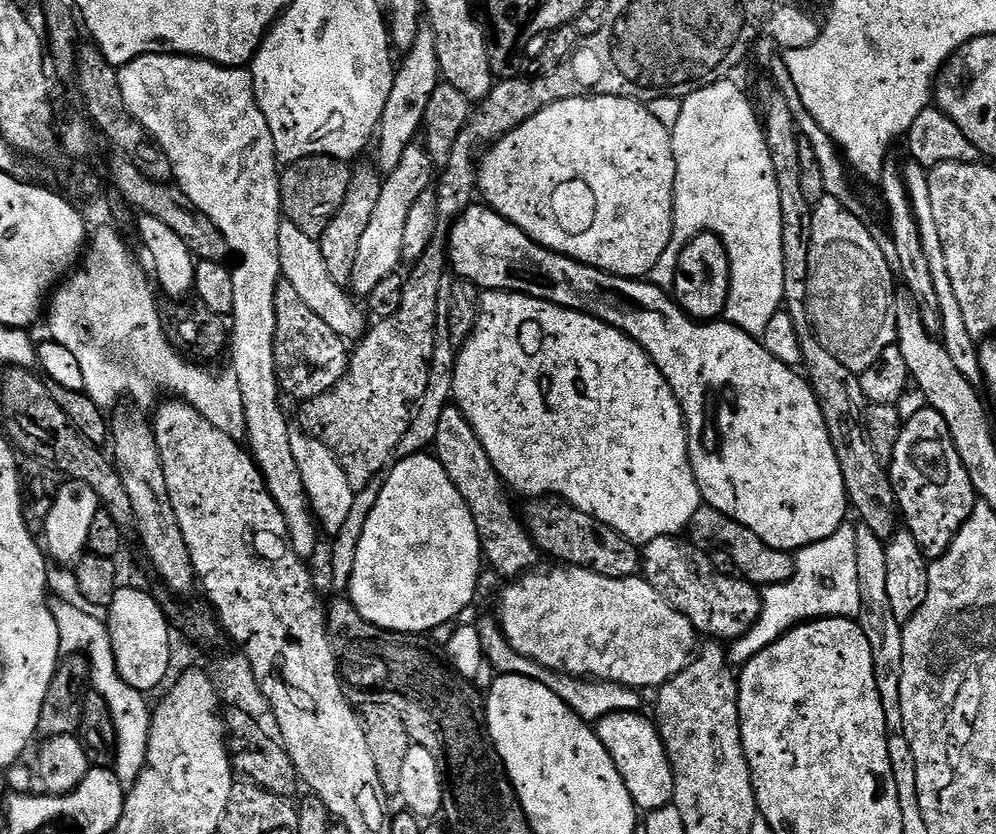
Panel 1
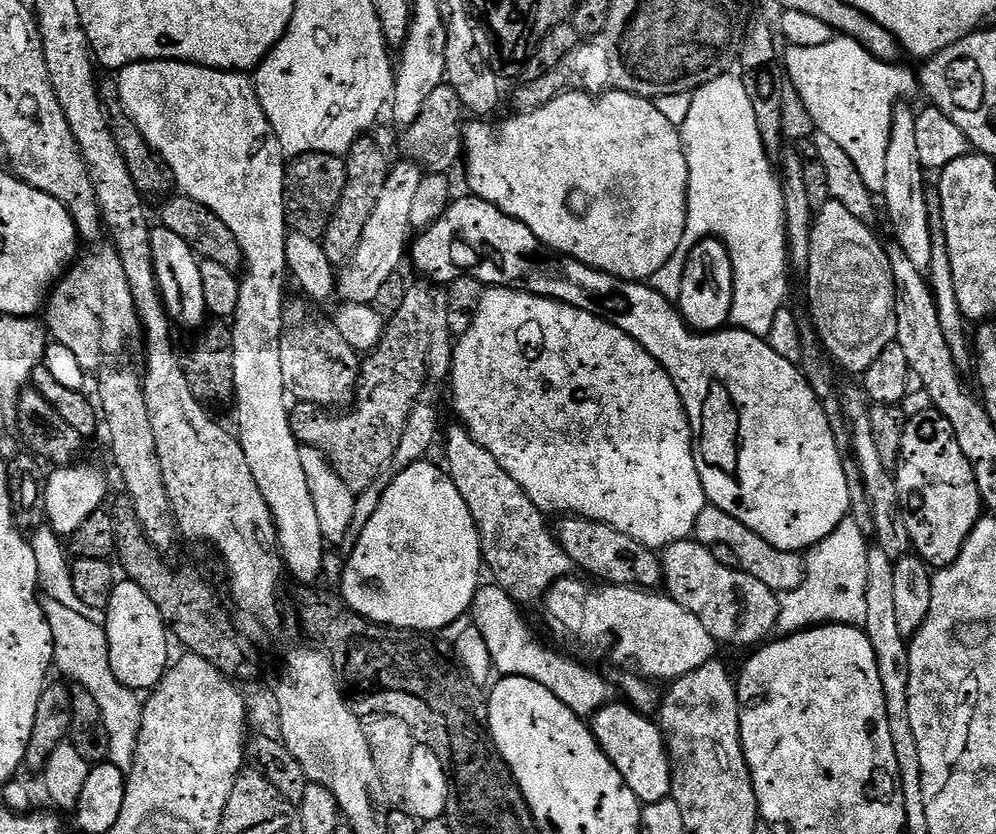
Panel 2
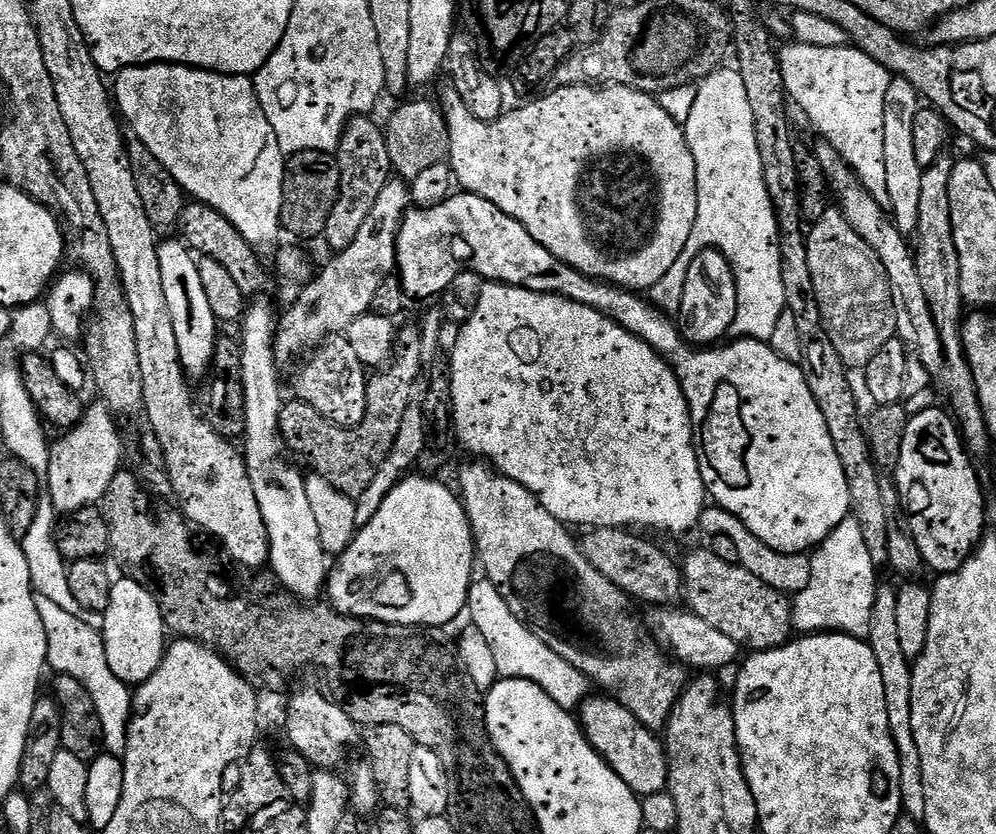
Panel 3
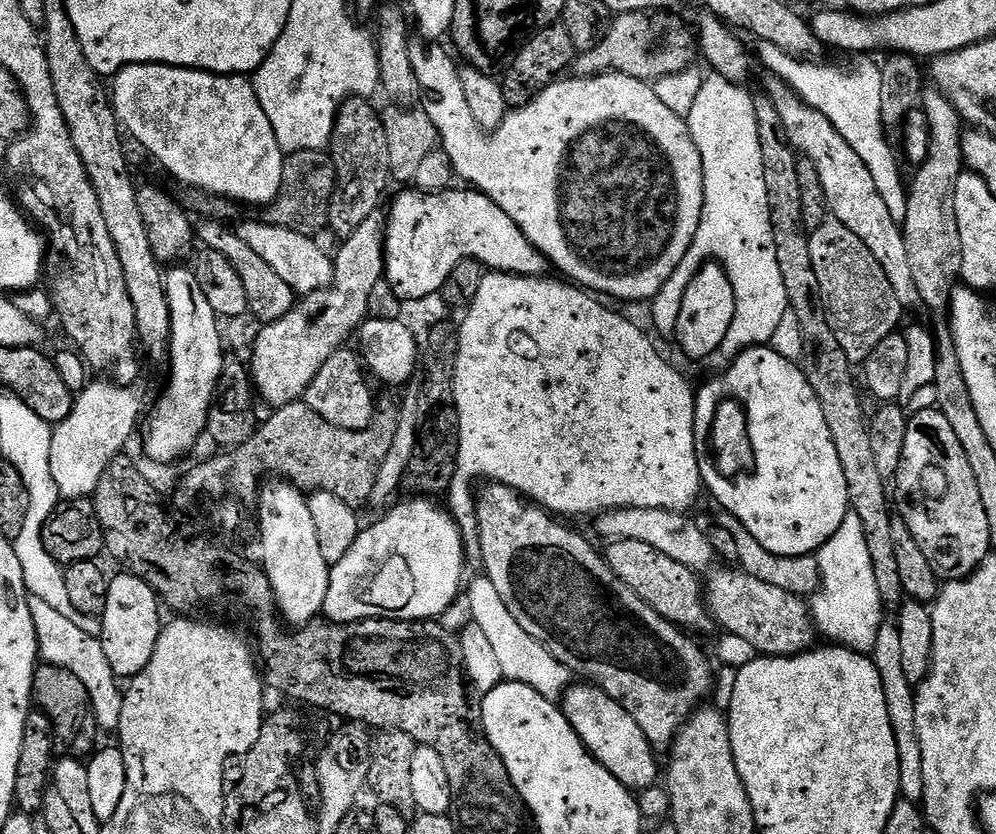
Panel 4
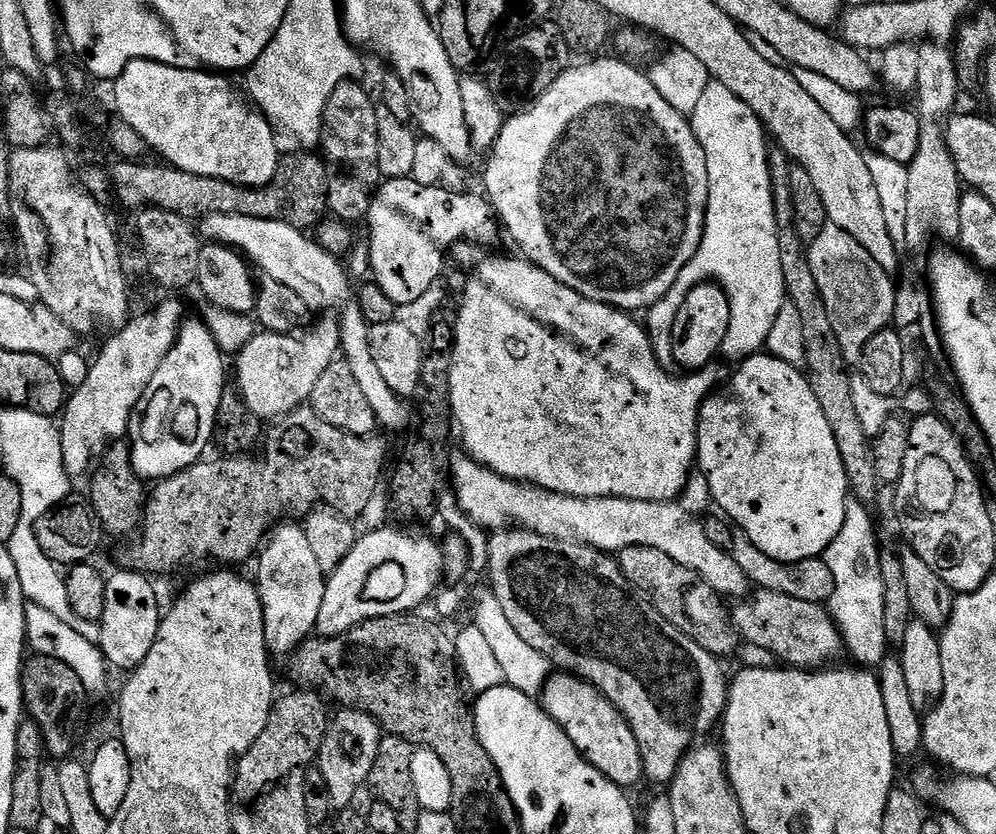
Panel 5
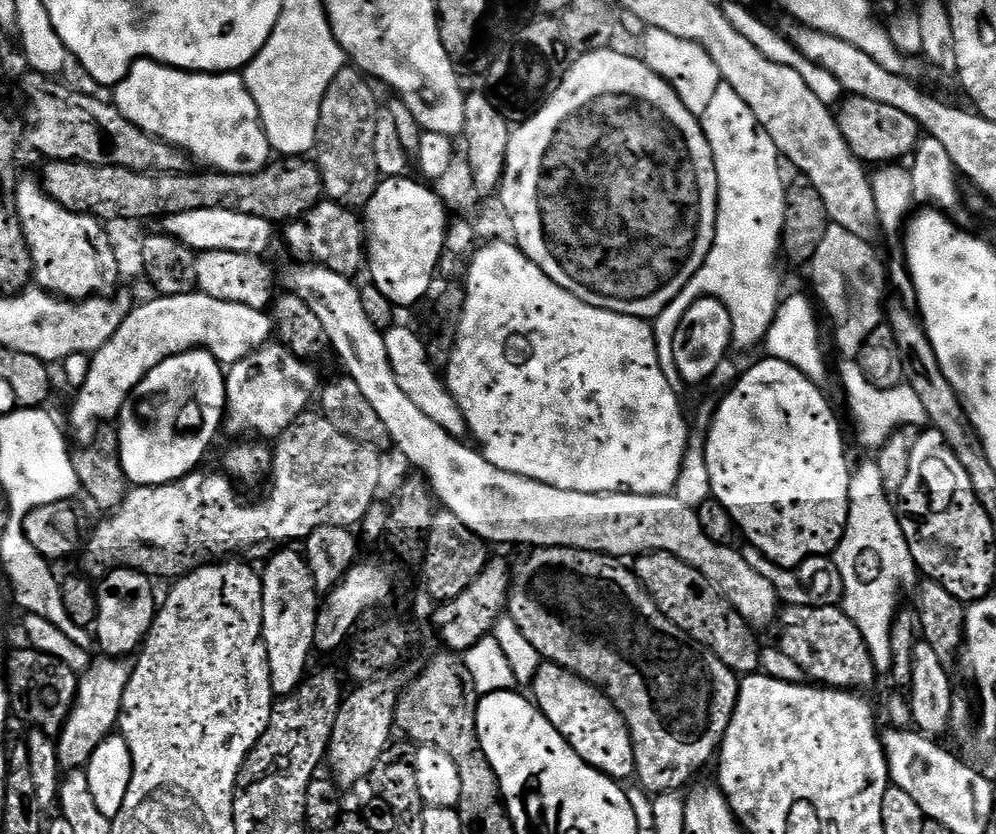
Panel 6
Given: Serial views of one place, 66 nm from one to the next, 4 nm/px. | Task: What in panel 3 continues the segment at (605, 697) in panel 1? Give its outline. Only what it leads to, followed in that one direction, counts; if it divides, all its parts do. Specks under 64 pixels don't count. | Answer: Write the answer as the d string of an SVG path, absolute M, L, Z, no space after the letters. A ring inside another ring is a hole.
M486 578L473 581L466 605L469 621L484 635L496 660L499 677L532 681L553 698L558 706L575 711L590 695L590 681L577 667L571 666L561 655L555 654L506 605L501 592Z

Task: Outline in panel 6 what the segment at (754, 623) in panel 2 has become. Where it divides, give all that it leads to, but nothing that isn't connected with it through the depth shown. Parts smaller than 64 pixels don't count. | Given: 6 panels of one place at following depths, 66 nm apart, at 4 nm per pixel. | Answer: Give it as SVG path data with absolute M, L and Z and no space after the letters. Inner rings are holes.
M788 606L779 613L779 627L784 627L784 633L778 640L778 647L798 666L802 666L805 677L809 681L819 682L821 685L829 688L838 688L841 690L864 690L860 688L872 688L878 679L876 663L866 646L866 638L858 626L844 613L840 606Z

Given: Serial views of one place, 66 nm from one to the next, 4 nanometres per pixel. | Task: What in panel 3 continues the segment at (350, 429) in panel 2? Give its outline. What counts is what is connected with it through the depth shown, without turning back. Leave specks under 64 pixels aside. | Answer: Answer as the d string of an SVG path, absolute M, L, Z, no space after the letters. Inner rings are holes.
M416 326L399 329L398 343L390 363L383 370L369 375L368 413L358 426L343 428L332 424L322 418L314 406L306 406L306 402L295 398L289 399L289 404L287 401L280 409L280 438L287 451L304 456L305 462L312 467L311 471L326 478L326 482L342 490L342 494L353 498L364 494L394 446L406 408L414 403L412 391L422 371L420 331Z

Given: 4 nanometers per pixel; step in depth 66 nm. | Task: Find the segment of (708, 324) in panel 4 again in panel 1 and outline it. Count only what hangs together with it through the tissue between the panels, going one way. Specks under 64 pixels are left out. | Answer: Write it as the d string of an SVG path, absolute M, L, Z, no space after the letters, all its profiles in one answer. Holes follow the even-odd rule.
M699 232L678 258L674 299L693 320L712 322L725 315L731 281L732 266L724 244L713 232Z

